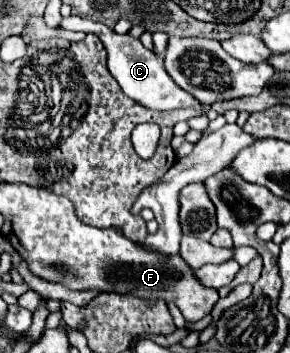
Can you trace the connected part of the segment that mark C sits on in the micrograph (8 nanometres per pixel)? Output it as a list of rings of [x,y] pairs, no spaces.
[[[84,16],[62,18],[62,22],[60,22],[58,28],[62,28],[62,30],[76,30],[76,32],[84,32],[86,34],[94,33],[96,36],[100,36],[100,40],[102,40],[102,44],[104,44],[104,48],[108,52],[108,58],[106,58],[108,72],[116,78],[116,82],[120,84],[122,92],[128,98],[144,104],[146,108],[150,108],[150,110],[202,108],[196,98],[192,98],[188,92],[180,90],[180,86],[176,86],[176,82],[172,82],[172,78],[168,76],[168,72],[164,70],[164,60],[160,56],[156,56],[154,52],[146,50],[138,38],[132,38],[130,34],[120,36],[114,30],[110,30],[108,26],[104,26],[100,22],[94,22],[90,18],[84,18]]]

